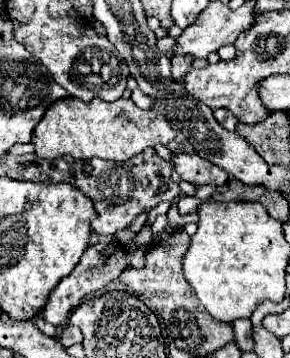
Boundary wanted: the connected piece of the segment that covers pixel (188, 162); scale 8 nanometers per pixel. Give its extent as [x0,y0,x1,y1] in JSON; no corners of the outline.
[172,154,228,186]

